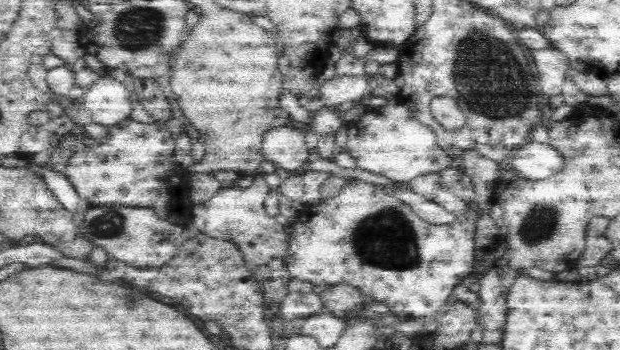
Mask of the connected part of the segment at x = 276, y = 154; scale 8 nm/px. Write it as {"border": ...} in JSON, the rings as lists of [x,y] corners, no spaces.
{"border":[[[293,127],[273,129],[263,141],[263,157],[267,159],[267,167],[283,169],[291,175],[307,163],[311,153],[313,151],[307,147],[305,133]]]}

